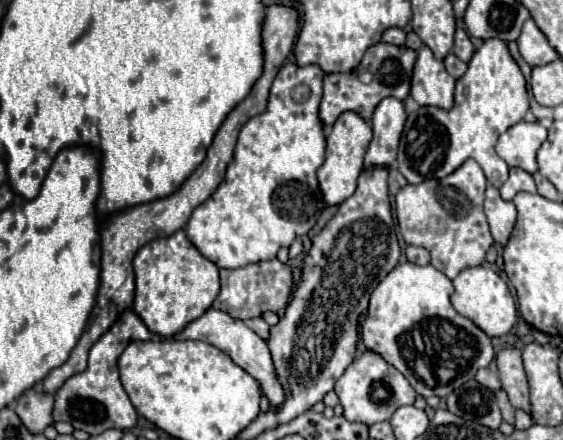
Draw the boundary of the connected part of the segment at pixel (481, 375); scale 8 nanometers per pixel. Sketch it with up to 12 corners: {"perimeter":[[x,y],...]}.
{"perimeter":[[477,370],[475,380],[489,390],[501,388],[497,372]]}

